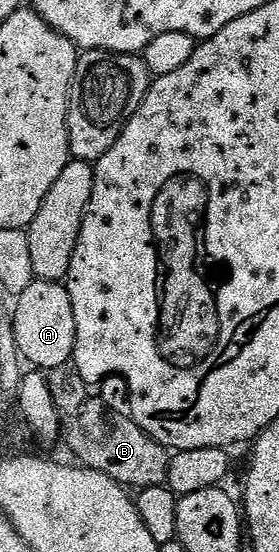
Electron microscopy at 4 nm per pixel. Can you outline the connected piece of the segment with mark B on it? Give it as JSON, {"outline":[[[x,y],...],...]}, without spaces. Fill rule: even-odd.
{"outline":[[[61,369],[47,372],[50,381],[50,394],[54,396],[54,405],[58,405],[60,426],[62,428],[63,446],[68,446],[77,455],[79,462],[98,473],[106,473],[114,481],[118,481],[125,489],[143,489],[158,487],[168,482],[168,466],[172,460],[169,448],[164,447],[154,437],[150,437],[135,421],[131,414],[116,411],[111,415],[108,407],[96,395],[91,395],[90,385],[82,381],[82,377],[74,369]]]}

